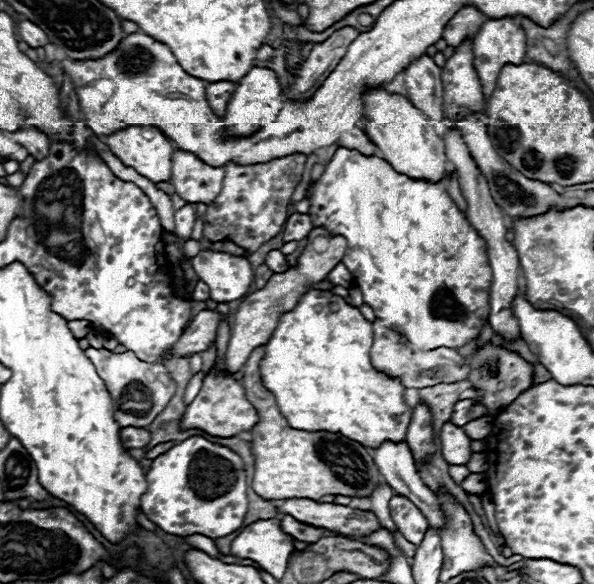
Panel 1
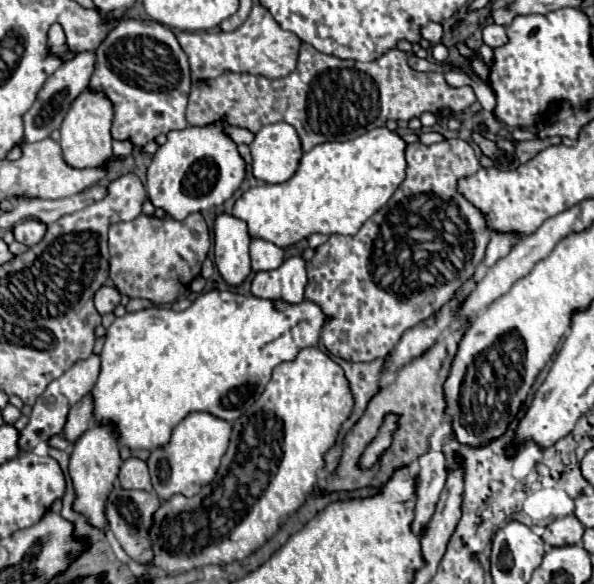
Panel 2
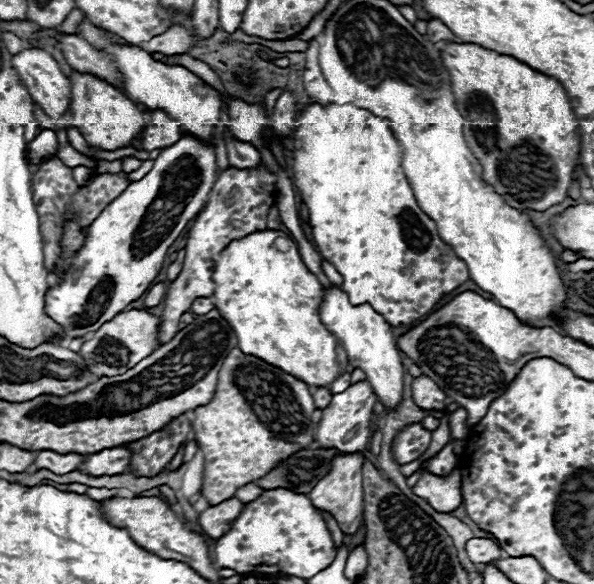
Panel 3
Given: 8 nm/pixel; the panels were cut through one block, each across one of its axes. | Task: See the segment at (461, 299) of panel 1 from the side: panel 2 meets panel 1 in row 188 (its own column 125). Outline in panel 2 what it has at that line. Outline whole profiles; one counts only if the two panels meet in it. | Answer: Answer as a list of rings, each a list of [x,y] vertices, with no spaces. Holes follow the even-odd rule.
[[[218,290],[200,294],[184,312],[158,306],[132,314],[126,312],[106,330],[106,342],[100,352],[100,376],[90,392],[94,398],[94,420],[100,426],[110,426],[118,444],[130,450],[156,450],[158,446],[166,446],[174,426],[190,412],[208,412],[226,422],[234,422],[262,394],[278,364],[294,360],[302,348],[318,344],[324,320],[322,310],[308,300],[286,304]]]

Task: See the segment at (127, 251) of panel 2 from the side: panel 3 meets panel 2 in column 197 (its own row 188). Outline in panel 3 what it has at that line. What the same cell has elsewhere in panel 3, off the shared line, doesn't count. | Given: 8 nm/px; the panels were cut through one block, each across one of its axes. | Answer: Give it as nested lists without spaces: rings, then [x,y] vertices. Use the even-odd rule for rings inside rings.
[[[260,164],[258,168],[234,168],[230,166],[224,170],[206,202],[202,212],[196,216],[194,226],[190,228],[188,242],[186,242],[186,258],[182,272],[178,278],[168,286],[166,298],[164,298],[164,314],[162,328],[160,328],[160,344],[170,342],[170,338],[178,332],[178,320],[180,316],[190,310],[192,302],[200,296],[212,296],[216,282],[212,280],[214,272],[214,256],[218,256],[232,240],[244,238],[252,232],[266,230],[266,220],[270,206],[276,202],[276,174],[270,172],[266,164]]]

